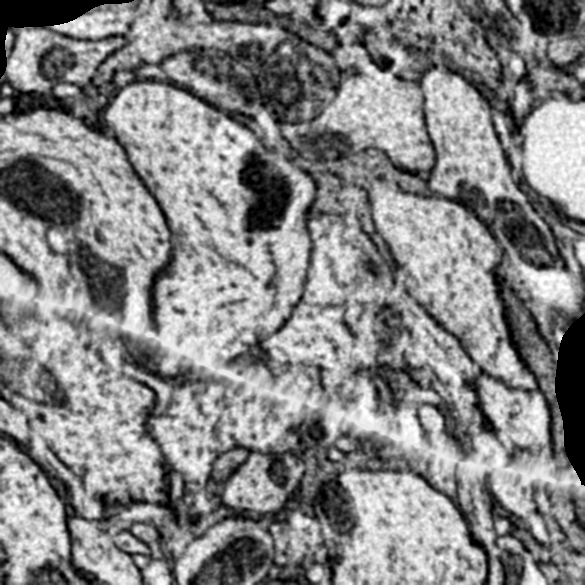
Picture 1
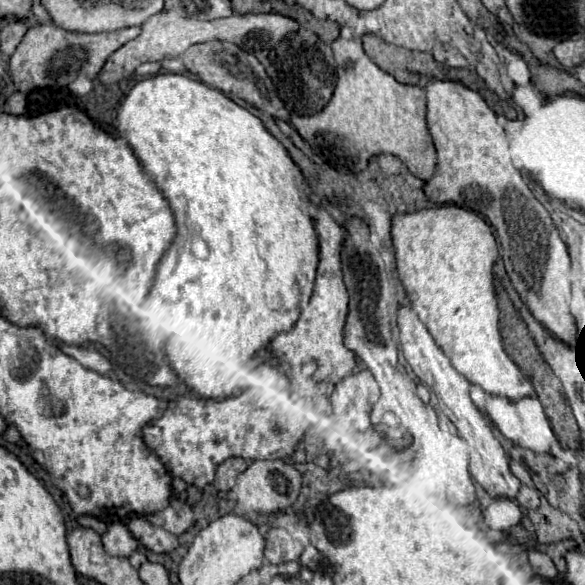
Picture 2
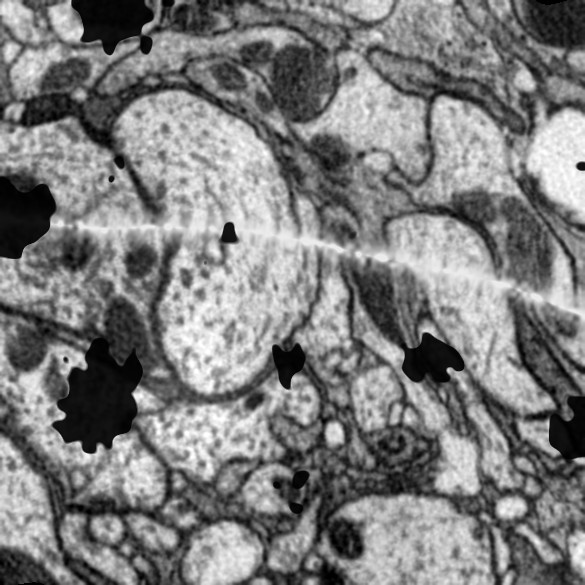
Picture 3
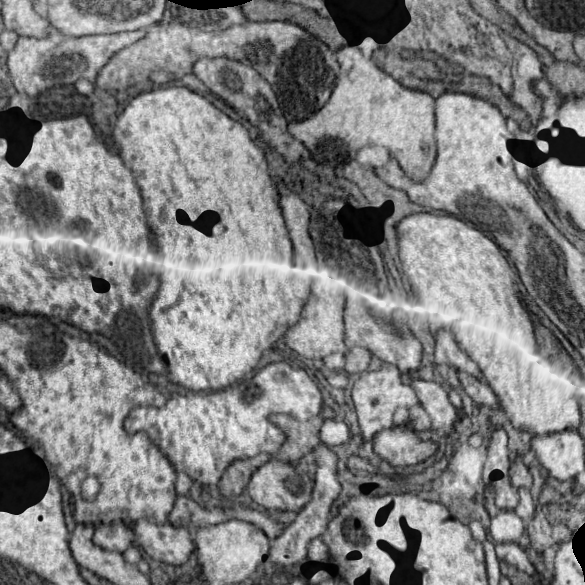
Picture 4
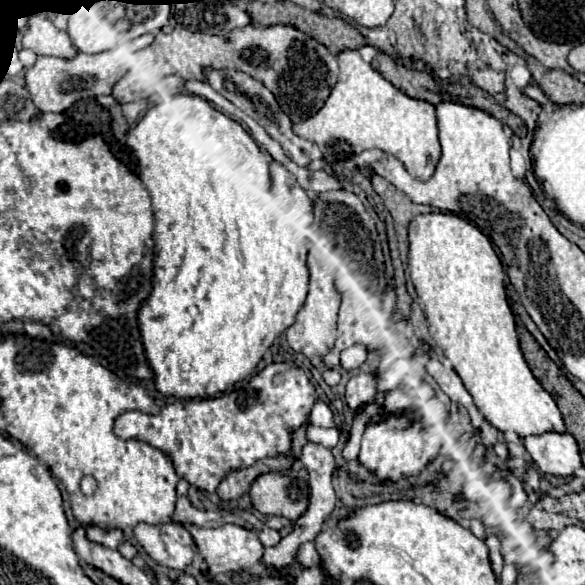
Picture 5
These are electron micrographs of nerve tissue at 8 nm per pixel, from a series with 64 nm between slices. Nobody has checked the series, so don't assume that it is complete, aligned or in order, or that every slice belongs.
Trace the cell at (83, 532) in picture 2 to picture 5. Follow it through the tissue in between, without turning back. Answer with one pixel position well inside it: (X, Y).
(108, 561)

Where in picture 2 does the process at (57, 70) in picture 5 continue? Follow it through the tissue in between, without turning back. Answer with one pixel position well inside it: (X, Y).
(48, 56)

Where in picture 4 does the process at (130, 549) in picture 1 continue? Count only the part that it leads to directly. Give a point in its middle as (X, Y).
(118, 538)

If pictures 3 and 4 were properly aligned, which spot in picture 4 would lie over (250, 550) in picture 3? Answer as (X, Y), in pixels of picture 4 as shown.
(255, 547)

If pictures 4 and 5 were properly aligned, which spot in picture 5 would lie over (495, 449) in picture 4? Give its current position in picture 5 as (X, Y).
(479, 442)

